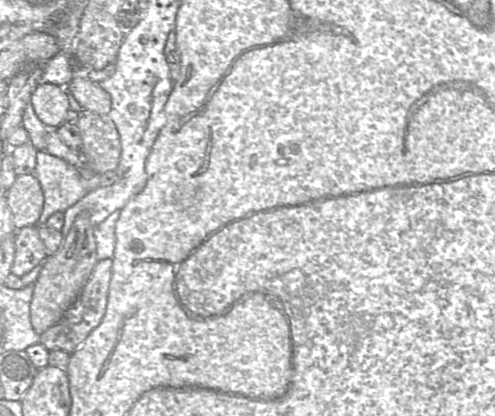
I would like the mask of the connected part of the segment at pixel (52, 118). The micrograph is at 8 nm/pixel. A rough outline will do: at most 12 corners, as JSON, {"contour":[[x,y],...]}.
{"contour":[[41,82],[30,103],[49,129],[70,109],[64,87]]}

